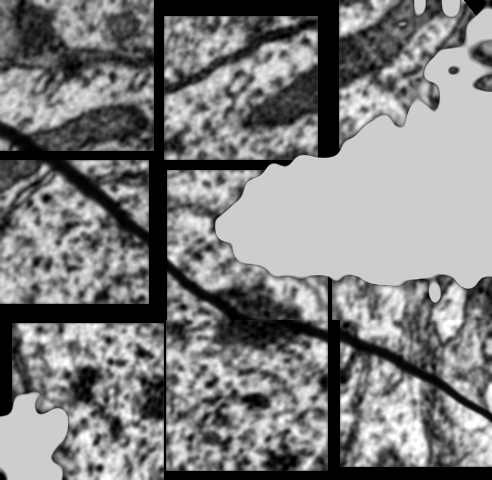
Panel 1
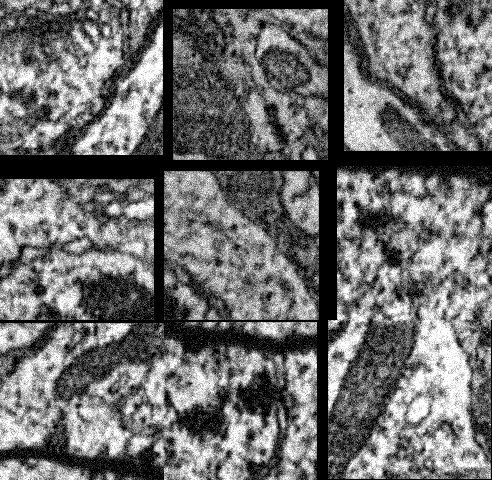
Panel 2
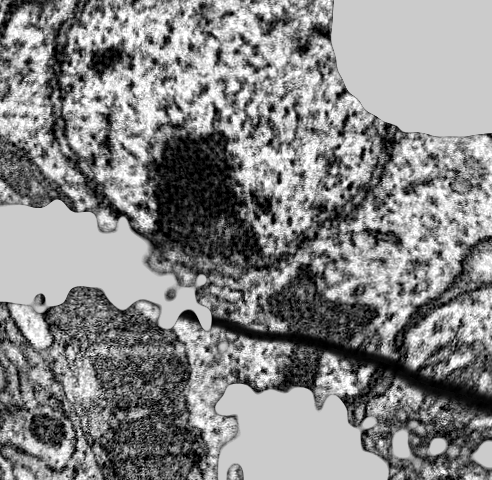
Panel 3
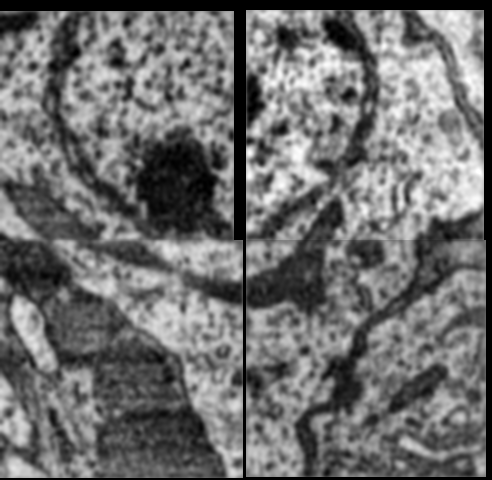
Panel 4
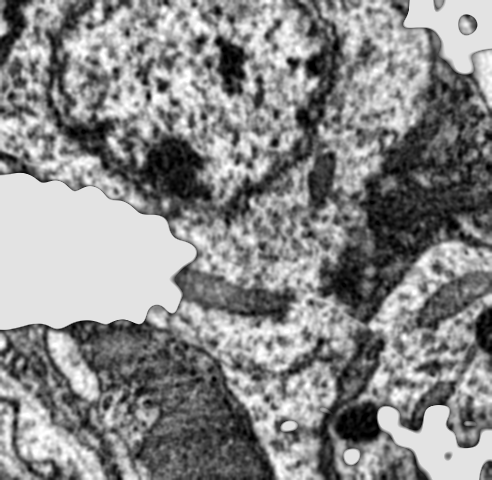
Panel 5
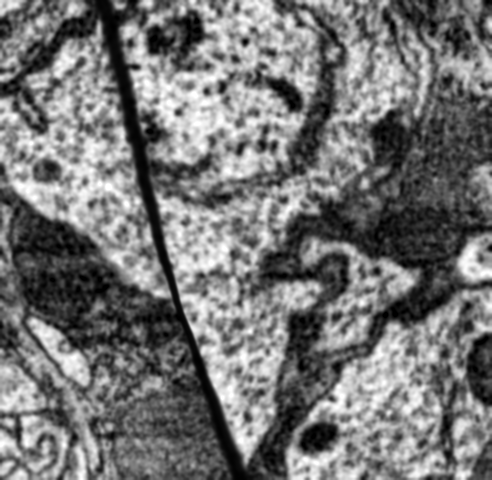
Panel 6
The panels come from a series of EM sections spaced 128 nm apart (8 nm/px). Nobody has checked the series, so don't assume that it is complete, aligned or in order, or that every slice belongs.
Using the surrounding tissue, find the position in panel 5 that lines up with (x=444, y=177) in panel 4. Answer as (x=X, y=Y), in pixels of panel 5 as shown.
(x=426, y=140)

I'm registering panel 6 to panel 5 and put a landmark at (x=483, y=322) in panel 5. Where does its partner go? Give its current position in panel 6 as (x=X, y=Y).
(x=478, y=362)

